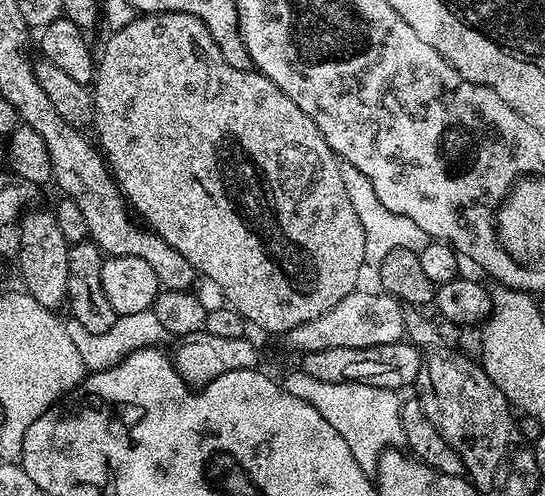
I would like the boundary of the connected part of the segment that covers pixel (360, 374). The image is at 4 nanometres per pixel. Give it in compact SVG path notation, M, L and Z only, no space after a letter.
M406 339L385 346L364 348L330 348L302 353L301 369L318 381L331 383L364 383L365 386L402 390L416 383L425 360L420 349Z

